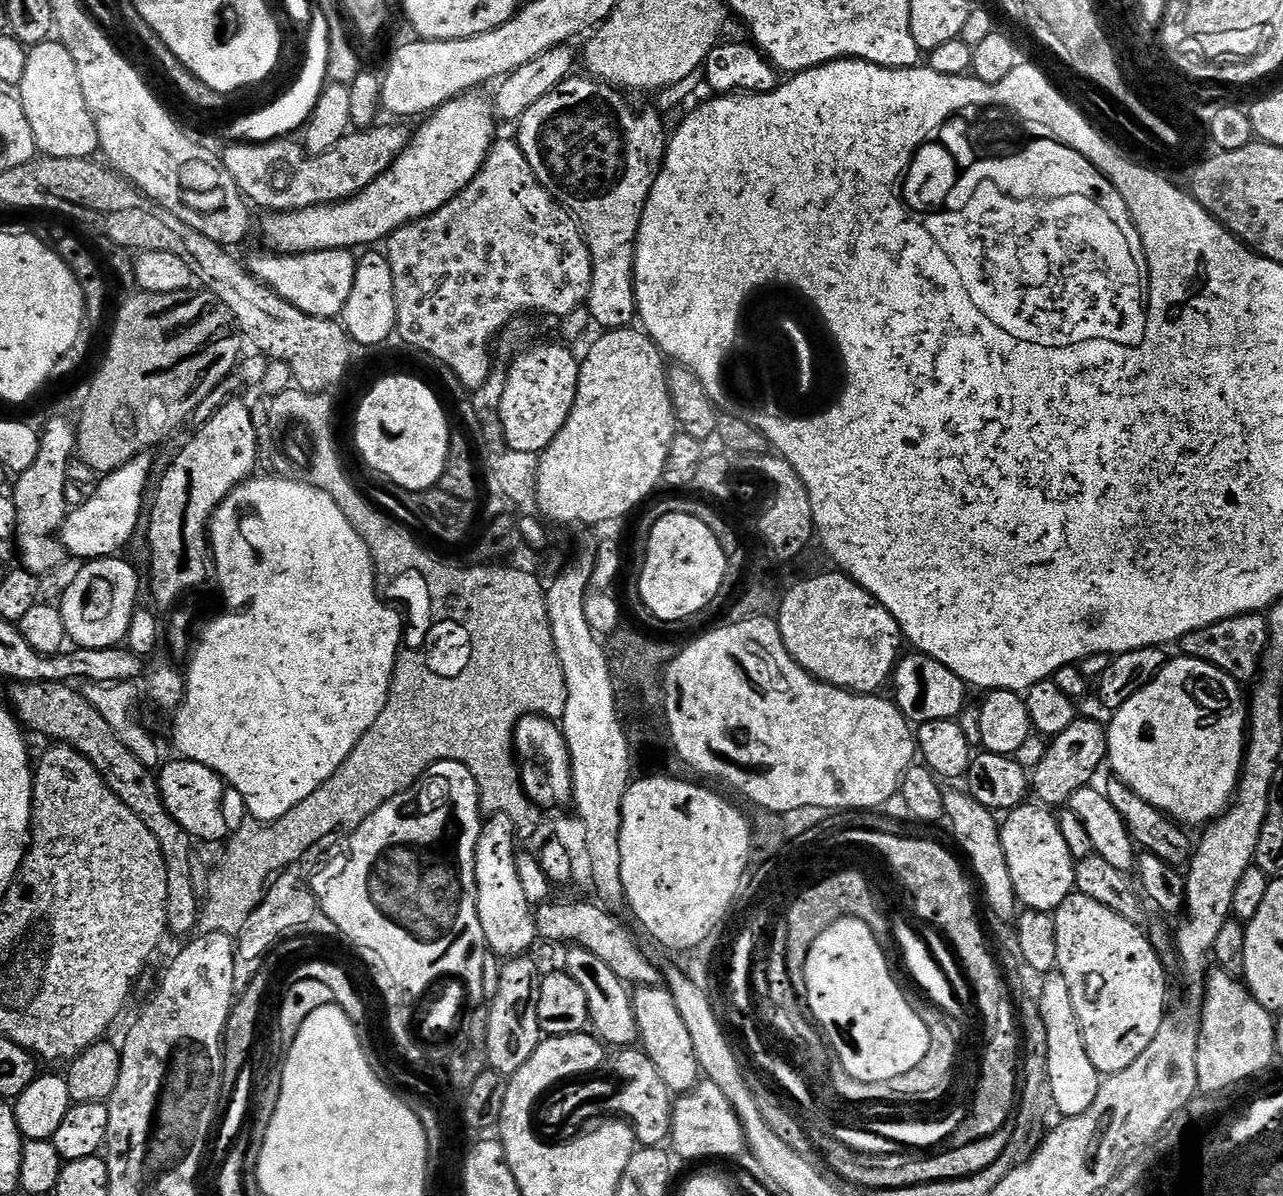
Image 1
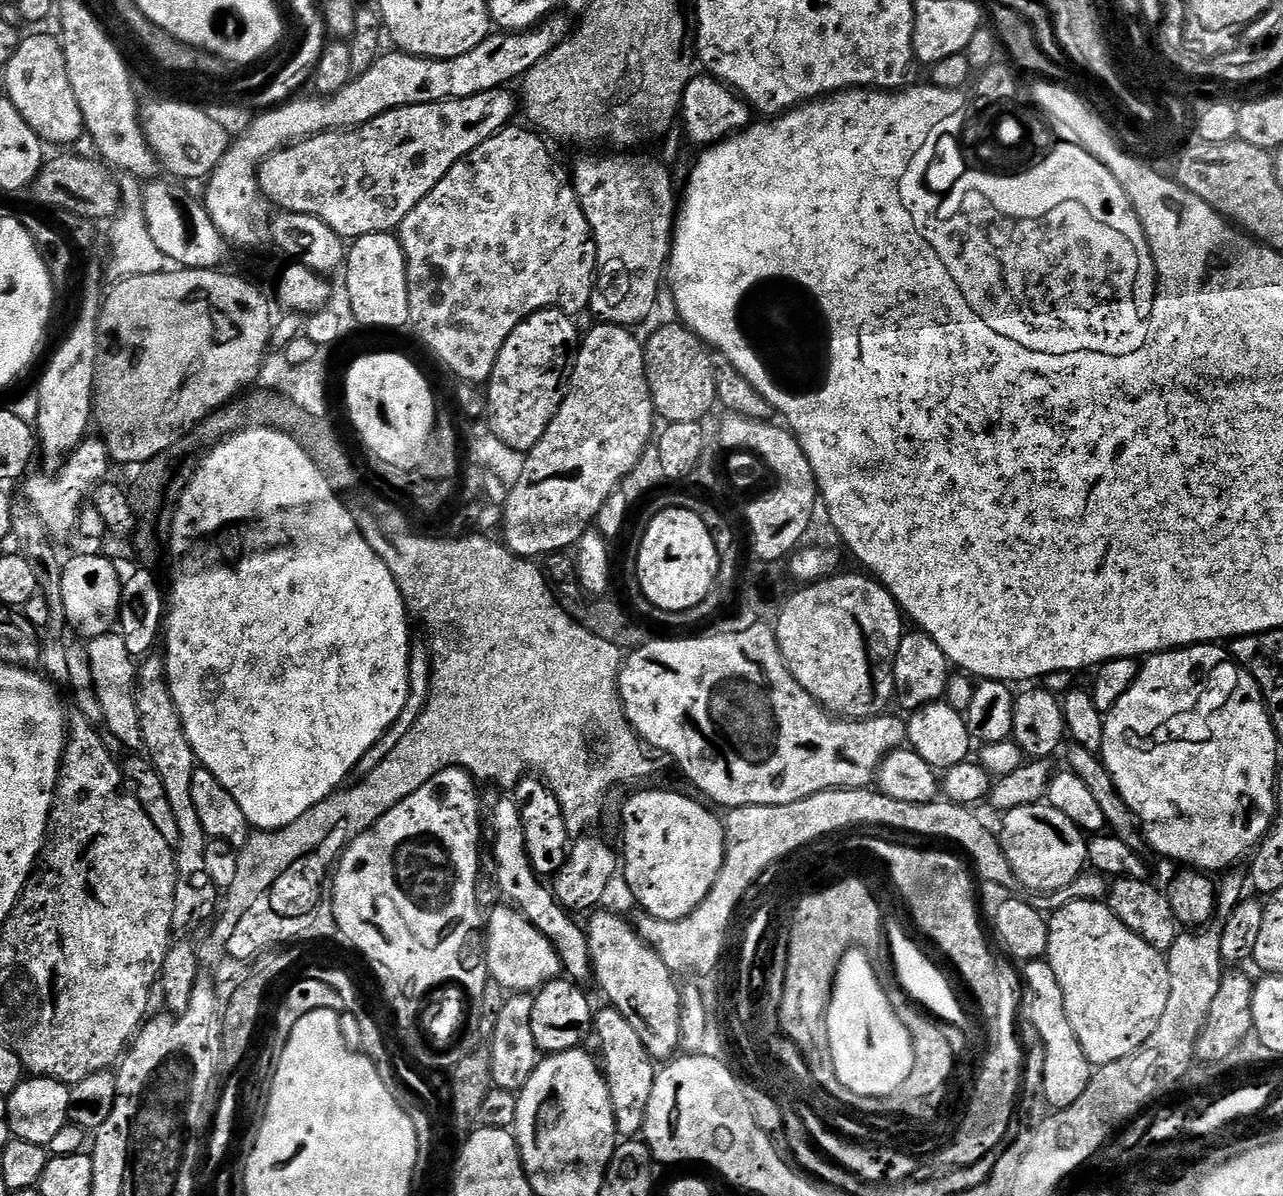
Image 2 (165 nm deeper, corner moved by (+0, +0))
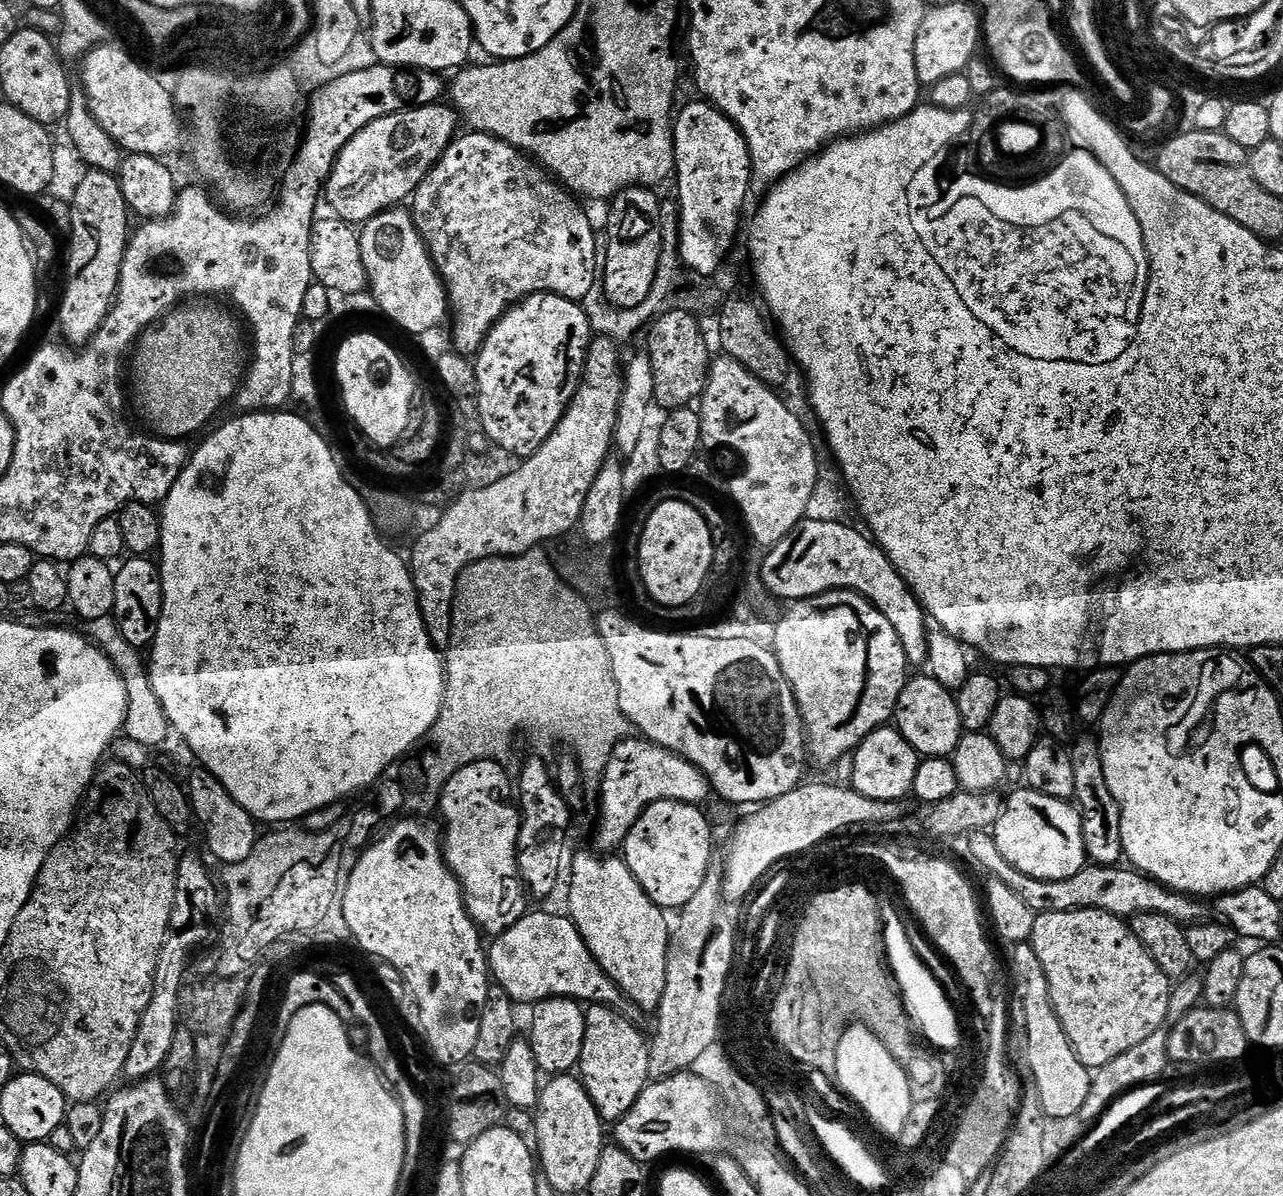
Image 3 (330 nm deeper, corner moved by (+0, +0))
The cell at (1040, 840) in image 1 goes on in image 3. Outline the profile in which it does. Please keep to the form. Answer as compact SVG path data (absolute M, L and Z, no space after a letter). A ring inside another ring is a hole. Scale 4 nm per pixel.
M1027 786L1021 788L1021 792L1007 797L1004 812L994 829L1002 858L1006 858L1010 866L1022 870L1022 874L1030 874L1034 878L1074 878L1078 870L1086 867L1082 822L1075 803L1038 794Z

